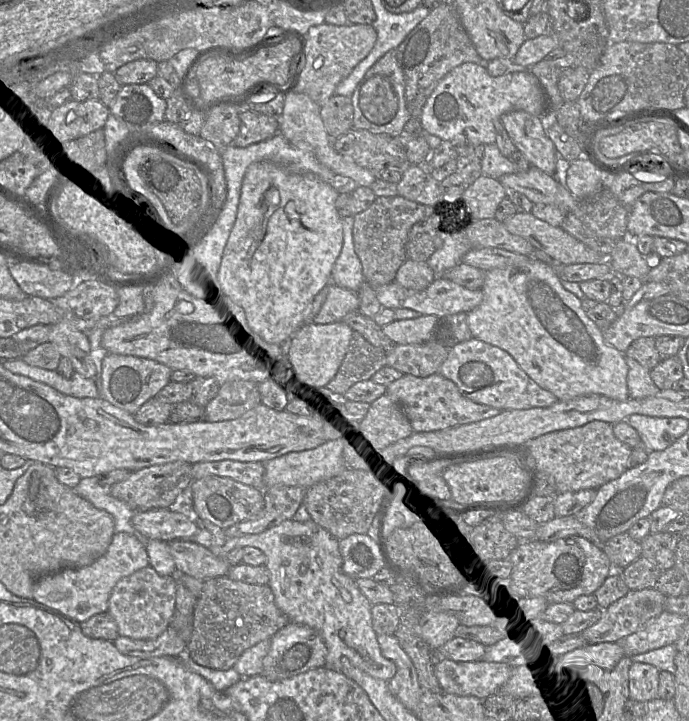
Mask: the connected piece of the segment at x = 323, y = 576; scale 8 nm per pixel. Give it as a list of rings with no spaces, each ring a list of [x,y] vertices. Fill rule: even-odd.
[[[197,518],[197,525],[211,533],[209,550],[218,557],[224,558],[235,547],[247,546],[257,548],[265,554],[265,566],[269,571],[268,586],[274,595],[276,606],[288,616],[290,622],[306,625],[319,633],[327,648],[325,667],[340,671],[341,658],[346,657],[352,665],[374,678],[389,682],[395,676],[396,665],[383,656],[372,626],[372,604],[359,590],[356,581],[341,570],[339,540],[328,530],[312,519],[305,522],[290,519],[259,534],[230,537],[226,535],[225,529],[208,520]]]

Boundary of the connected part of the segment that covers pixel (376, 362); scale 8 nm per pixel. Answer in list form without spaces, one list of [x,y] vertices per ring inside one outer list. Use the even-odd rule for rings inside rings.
[[[358,331],[352,332],[347,352],[328,388],[348,392],[356,382],[370,379],[386,364],[386,351],[371,344]]]

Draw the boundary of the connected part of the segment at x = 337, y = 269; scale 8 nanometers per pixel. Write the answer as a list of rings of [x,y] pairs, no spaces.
[[[354,216],[343,218],[343,246],[332,269],[331,283],[357,292],[365,278],[354,249],[353,226]]]

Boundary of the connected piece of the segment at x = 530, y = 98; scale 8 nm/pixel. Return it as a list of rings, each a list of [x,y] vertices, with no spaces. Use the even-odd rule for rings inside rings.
[[[465,62],[442,78],[423,106],[419,119],[425,131],[455,146],[487,145],[496,141],[495,121],[503,114],[517,110],[541,118],[548,115],[545,92],[530,70],[493,77],[483,65]]]

